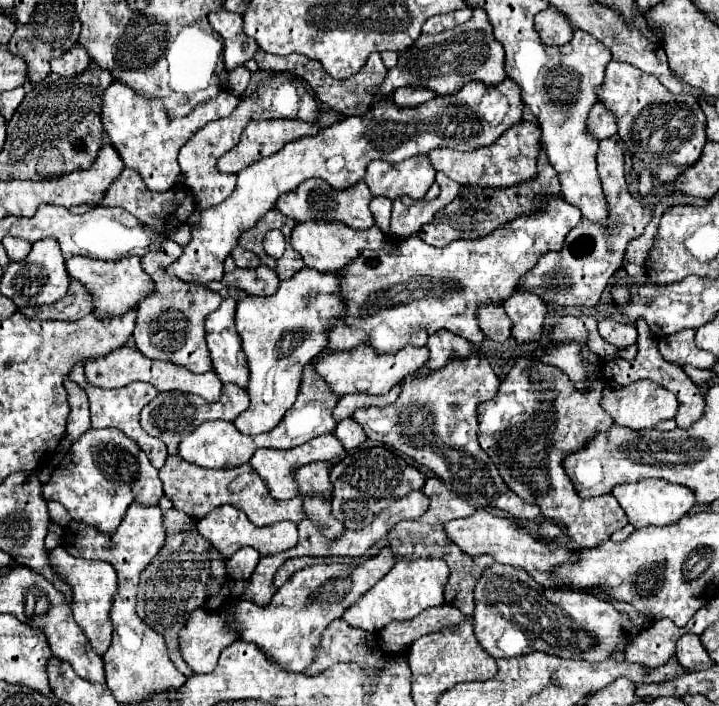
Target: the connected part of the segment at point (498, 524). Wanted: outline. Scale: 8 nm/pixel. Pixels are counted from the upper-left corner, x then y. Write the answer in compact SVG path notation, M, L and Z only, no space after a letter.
M479 508L475 514L471 514L467 518L457 518L457 520L447 522L445 524L445 534L465 554L469 554L469 556L491 554L495 558L495 562L523 568L531 574L531 578L535 578L535 582L539 582L543 586L549 586L549 588L551 588L551 578L547 578L547 570L551 570L551 566L557 566L559 562L567 562L567 558L571 558L571 548L569 546L559 546L559 544L553 544L553 542L537 540L537 538L529 536L523 528L519 528L515 522L511 522L509 518L493 516L483 508Z

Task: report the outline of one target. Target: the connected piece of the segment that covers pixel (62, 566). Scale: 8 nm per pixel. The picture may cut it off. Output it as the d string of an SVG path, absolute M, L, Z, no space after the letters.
M57 546L55 550L51 550L49 554L49 564L53 568L53 572L69 584L71 588L71 608L73 608L73 616L75 622L83 628L83 632L87 634L93 650L103 656L107 652L107 648L111 646L111 634L113 634L113 626L111 626L111 606L113 606L113 598L117 594L117 574L115 568L111 568L109 562L99 562L99 560L83 560L83 558L75 558L71 554L67 554L61 546Z

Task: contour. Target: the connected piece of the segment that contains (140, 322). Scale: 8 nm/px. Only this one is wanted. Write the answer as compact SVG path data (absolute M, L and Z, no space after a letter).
M167 238L157 252L151 252L143 258L145 272L155 280L155 294L151 298L145 298L135 308L137 320L135 320L135 344L141 354L153 360L167 360L179 366L185 366L191 372L207 372L211 370L211 358L205 344L205 316L213 312L219 302L223 300L217 292L209 290L205 284L187 284L179 278L171 278L165 274L163 266L169 264L169 256L179 256L181 246Z

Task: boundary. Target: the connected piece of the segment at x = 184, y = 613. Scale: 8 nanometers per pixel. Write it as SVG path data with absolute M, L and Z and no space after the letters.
M171 508L163 514L165 526L167 526L167 542L163 550L157 554L157 558L151 560L151 564L143 570L141 582L139 582L139 594L137 594L137 610L143 622L151 626L153 630L161 632L165 636L169 658L183 672L185 676L191 676L193 670L185 664L179 652L179 630L185 626L189 614L197 608L203 608L209 600L209 582L211 582L211 542L207 542L203 536L199 536L197 520Z

